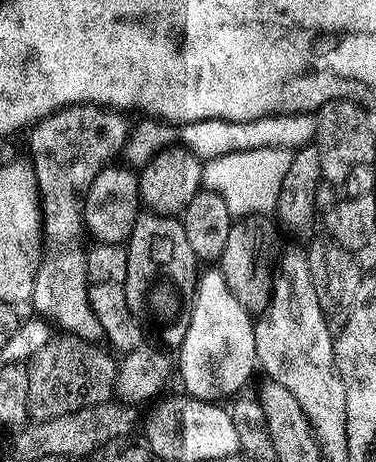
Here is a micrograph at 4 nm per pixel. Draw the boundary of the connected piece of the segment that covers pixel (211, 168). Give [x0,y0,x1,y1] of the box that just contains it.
[203,148,292,216]

